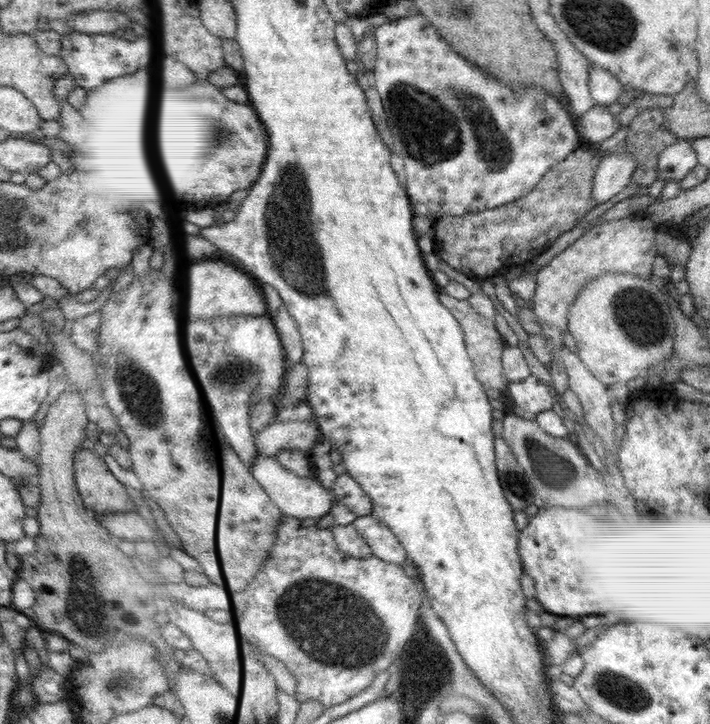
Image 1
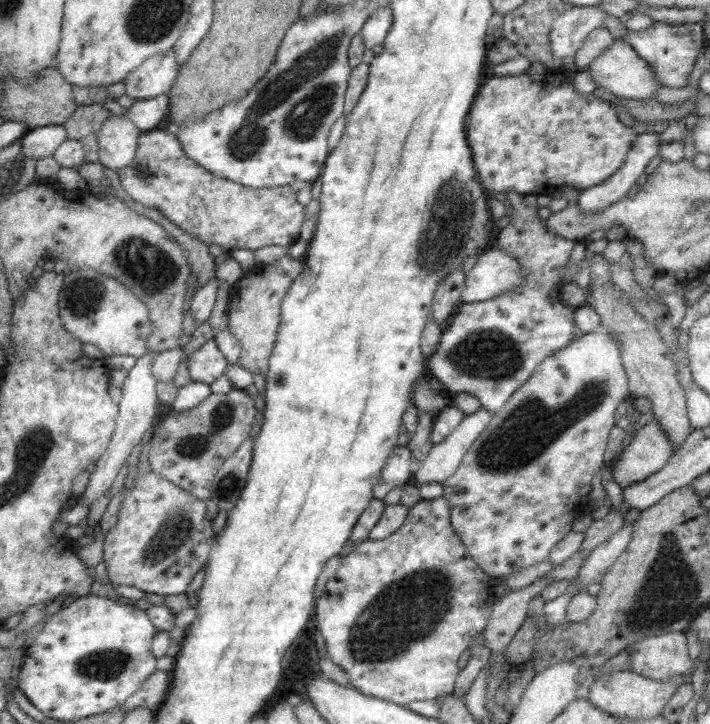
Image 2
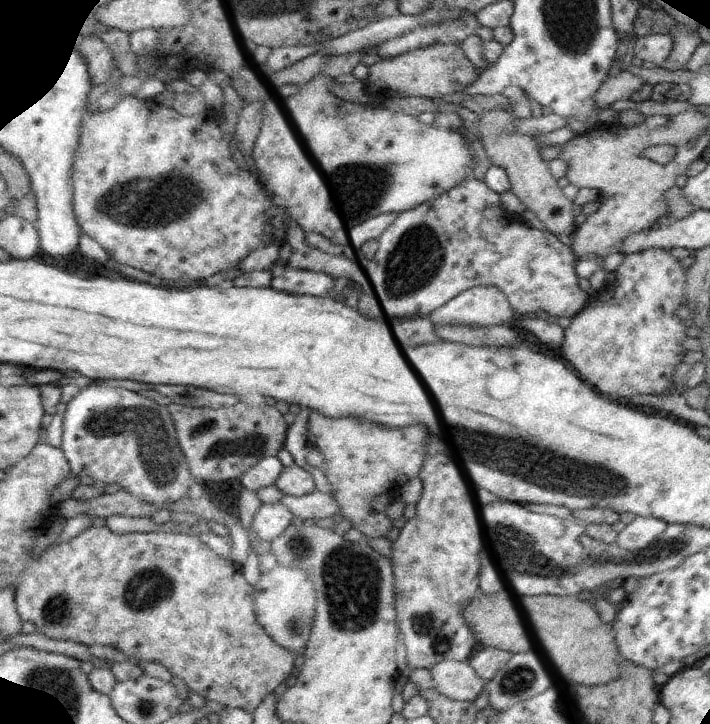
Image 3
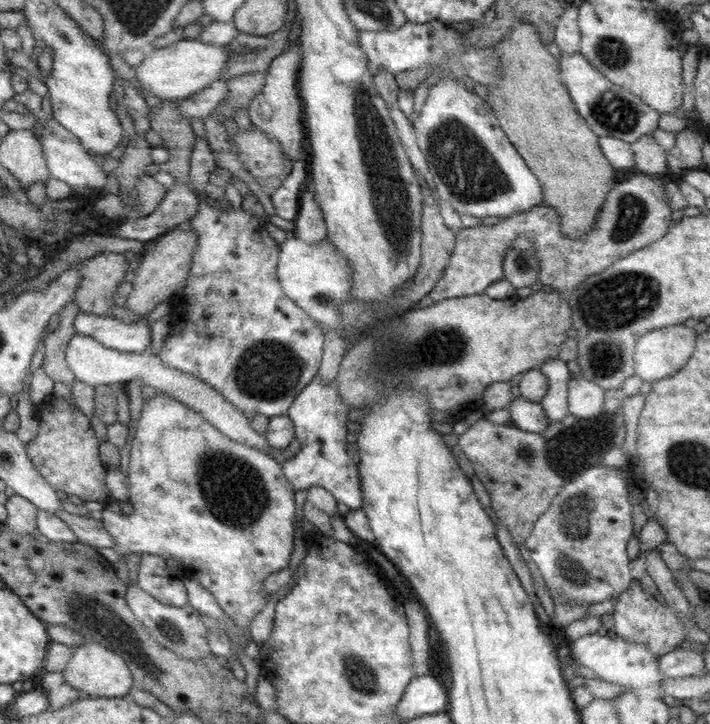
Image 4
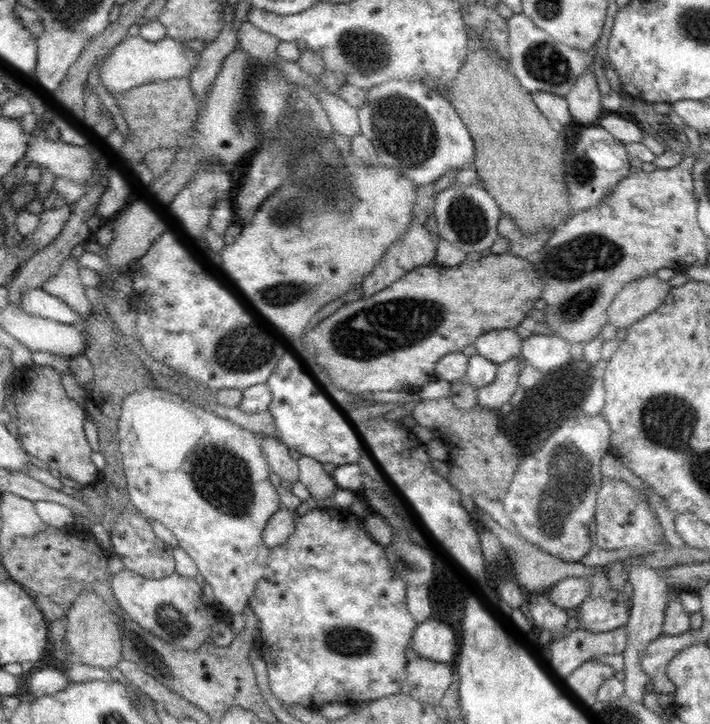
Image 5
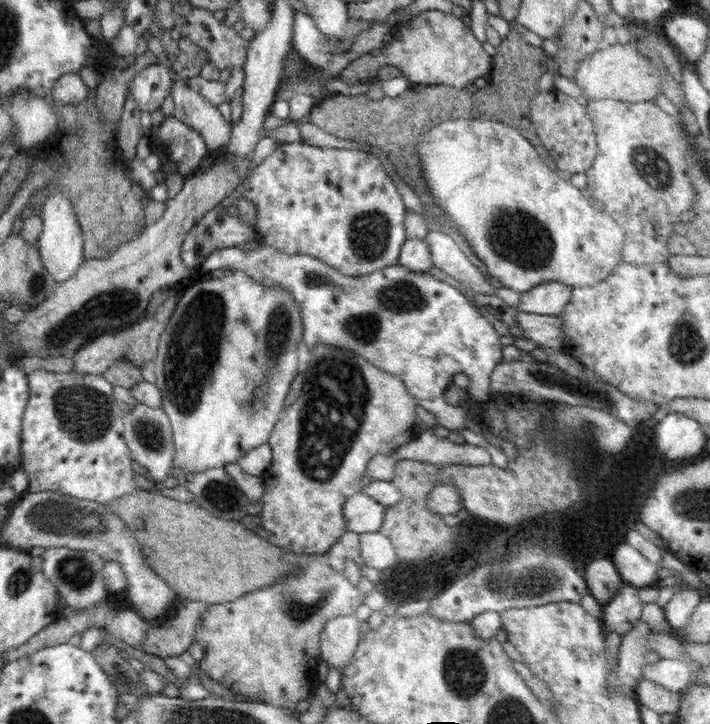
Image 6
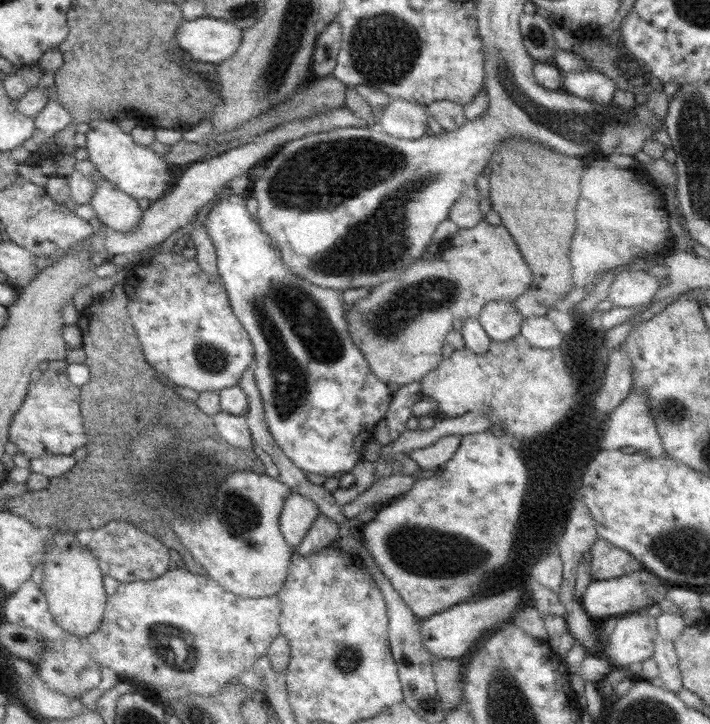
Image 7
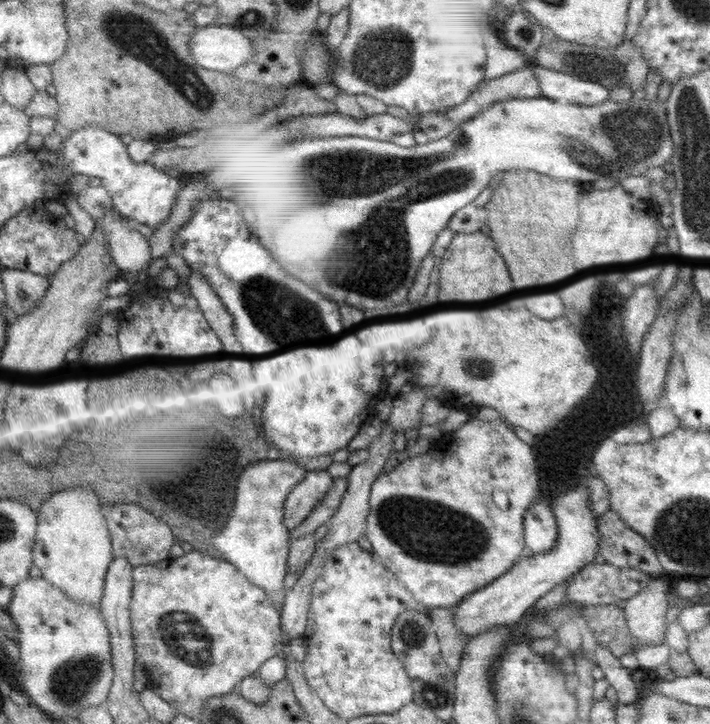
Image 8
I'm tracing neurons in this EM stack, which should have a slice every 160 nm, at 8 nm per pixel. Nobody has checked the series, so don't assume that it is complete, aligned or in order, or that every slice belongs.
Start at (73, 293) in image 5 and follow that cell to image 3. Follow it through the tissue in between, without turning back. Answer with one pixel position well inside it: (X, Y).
(607, 158)

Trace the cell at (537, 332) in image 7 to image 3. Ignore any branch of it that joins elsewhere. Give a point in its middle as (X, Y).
(270, 520)

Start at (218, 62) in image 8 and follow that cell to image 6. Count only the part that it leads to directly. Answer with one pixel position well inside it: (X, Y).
(60, 242)

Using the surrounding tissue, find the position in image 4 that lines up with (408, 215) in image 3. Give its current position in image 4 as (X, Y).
(223, 401)

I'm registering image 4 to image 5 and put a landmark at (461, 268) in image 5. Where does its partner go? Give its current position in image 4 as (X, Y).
(512, 295)

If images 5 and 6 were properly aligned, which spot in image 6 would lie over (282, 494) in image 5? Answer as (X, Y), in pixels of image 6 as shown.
(526, 291)

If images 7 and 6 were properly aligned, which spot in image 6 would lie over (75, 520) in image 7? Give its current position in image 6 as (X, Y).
(529, 78)

